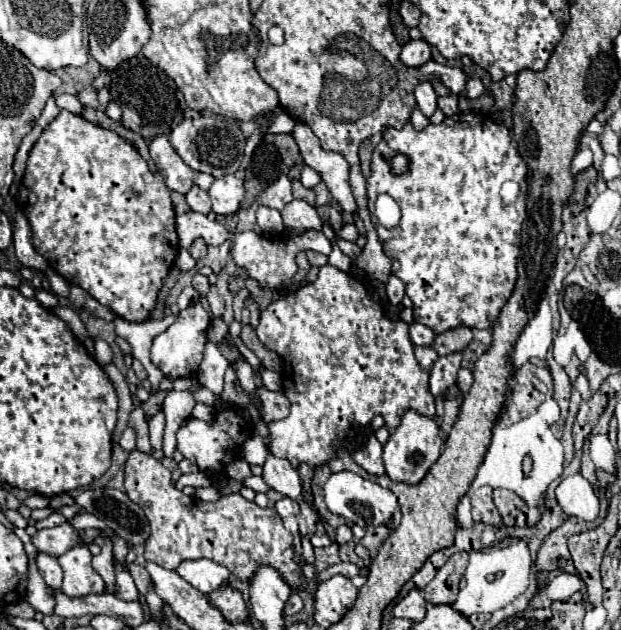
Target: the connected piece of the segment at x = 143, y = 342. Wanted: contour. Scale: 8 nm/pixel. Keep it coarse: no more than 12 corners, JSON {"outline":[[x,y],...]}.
{"outline":[[173,315],[145,323],[113,319],[115,333],[131,345],[133,357],[143,363],[151,393],[163,373],[149,359],[151,341],[163,333]]}

